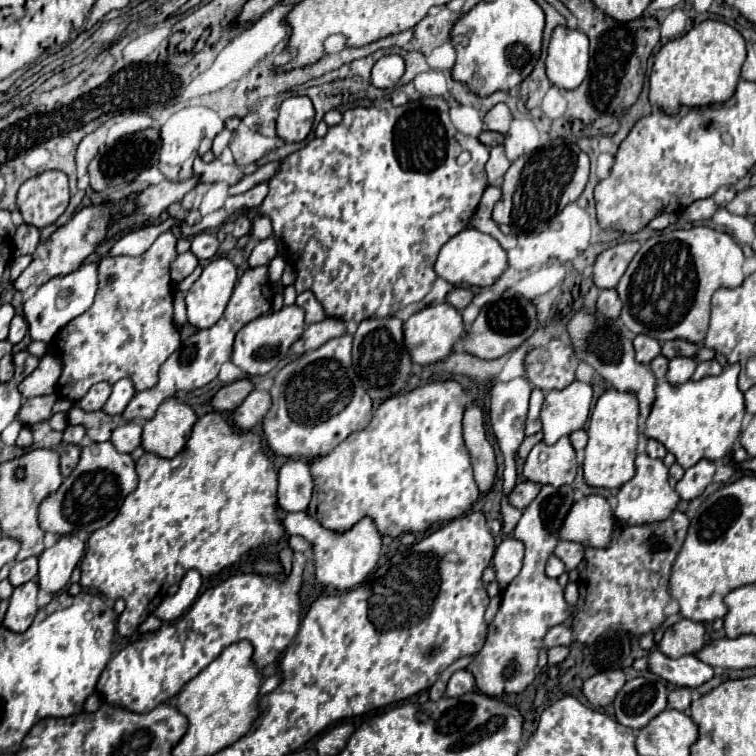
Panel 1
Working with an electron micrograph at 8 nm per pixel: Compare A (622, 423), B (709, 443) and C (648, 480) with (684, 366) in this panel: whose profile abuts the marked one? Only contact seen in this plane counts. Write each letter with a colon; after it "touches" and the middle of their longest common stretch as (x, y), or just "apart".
A: apart
B: touches (678, 383)
C: apart

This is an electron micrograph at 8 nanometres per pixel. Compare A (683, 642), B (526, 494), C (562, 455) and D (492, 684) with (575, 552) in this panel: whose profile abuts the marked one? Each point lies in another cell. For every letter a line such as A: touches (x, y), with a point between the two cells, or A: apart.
A: apart
B: apart
C: apart
D: touches (555, 546)

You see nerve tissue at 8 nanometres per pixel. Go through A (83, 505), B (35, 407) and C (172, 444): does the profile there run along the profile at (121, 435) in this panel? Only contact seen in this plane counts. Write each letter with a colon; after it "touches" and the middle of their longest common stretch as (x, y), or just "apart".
A: touches (117, 448)
B: apart
C: touches (141, 433)

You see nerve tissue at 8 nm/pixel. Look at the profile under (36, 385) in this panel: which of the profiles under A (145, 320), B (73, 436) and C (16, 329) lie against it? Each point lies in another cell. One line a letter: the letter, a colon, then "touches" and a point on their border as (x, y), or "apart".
A: touches (61, 370)
B: apart
C: apart

